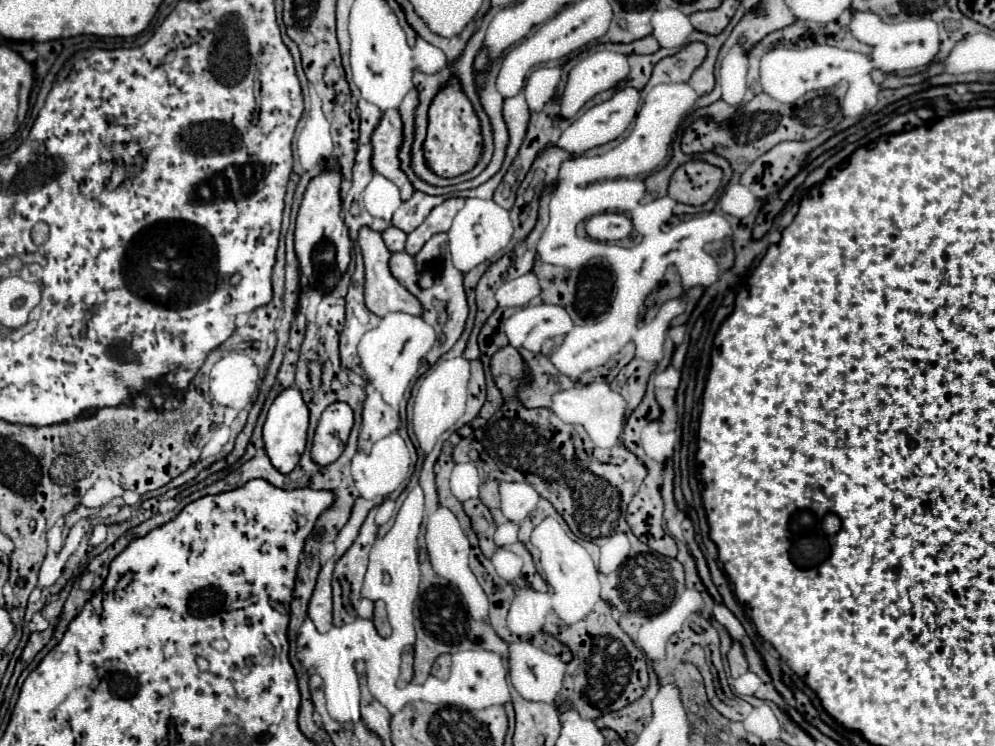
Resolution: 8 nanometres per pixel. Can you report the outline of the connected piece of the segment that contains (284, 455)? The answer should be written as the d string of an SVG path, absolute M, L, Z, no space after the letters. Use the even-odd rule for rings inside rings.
M288 388L274 400L264 422L264 448L272 466L276 466L280 474L290 474L296 468L296 462L300 460L300 454L306 448L306 434L308 434L308 406L304 404L298 388Z

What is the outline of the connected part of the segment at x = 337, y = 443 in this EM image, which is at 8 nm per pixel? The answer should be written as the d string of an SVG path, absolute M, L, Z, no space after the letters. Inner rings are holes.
M346 402L330 404L322 412L314 434L312 460L320 466L332 464L342 454L348 442L352 424L354 424L354 414Z

